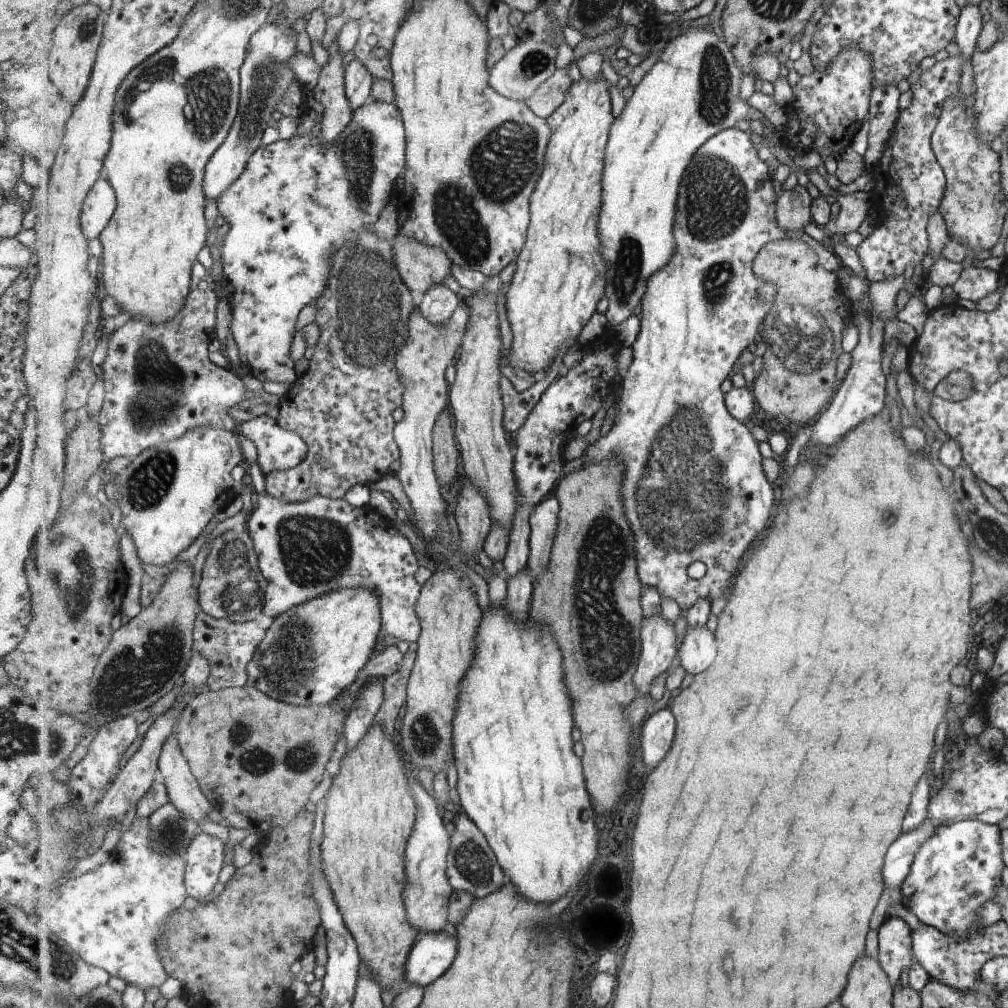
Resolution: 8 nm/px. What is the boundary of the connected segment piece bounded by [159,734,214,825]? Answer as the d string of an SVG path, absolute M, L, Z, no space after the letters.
M171 735L159 760L159 768L164 783L167 785L170 800L179 810L185 812L185 816L191 816L201 825L205 820L211 820L207 816L209 809L213 809L212 802L201 792L199 782L195 774L189 768L187 758L181 752L181 746L175 735Z

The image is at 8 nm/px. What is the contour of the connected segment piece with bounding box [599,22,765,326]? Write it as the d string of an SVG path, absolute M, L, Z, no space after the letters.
M682 24L681 35L666 44L661 56L653 60L653 65L626 101L622 113L615 119L607 144L599 228L603 256L609 268L606 292L609 307L605 315L610 326L623 324L634 315L642 304L651 276L671 262L677 245L674 226L681 180L699 148L715 135L734 128L739 120L748 119L753 123L765 117L747 99L741 98L743 69L739 68L727 43L717 38L710 25Z

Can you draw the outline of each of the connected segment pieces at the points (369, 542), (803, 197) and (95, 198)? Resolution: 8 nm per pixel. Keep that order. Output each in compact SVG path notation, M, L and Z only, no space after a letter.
M263 491L255 500L256 506L249 517L246 517L247 530L253 539L260 568L268 580L263 610L266 616L276 619L287 610L333 590L367 588L379 596L382 607L382 633L375 651L380 652L389 645L386 642L389 636L408 642L418 640L422 626L417 614L417 602L421 598L422 586L419 586L415 574L421 561L415 555L413 544L405 538L401 530L393 526L389 518L376 517L369 509L349 504L346 498L334 499L319 495L303 502L289 502Z
M799 184L783 192L778 198L778 220L783 230L799 232L807 224L814 222L813 199L806 186Z
M107 178L99 179L87 195L82 210L83 234L88 240L99 238L117 208L115 188Z

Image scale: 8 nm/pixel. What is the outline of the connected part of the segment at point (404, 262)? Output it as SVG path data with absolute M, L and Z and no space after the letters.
M400 233L392 245L395 268L416 297L424 296L432 286L443 284L452 275L452 260L441 246L423 244Z

